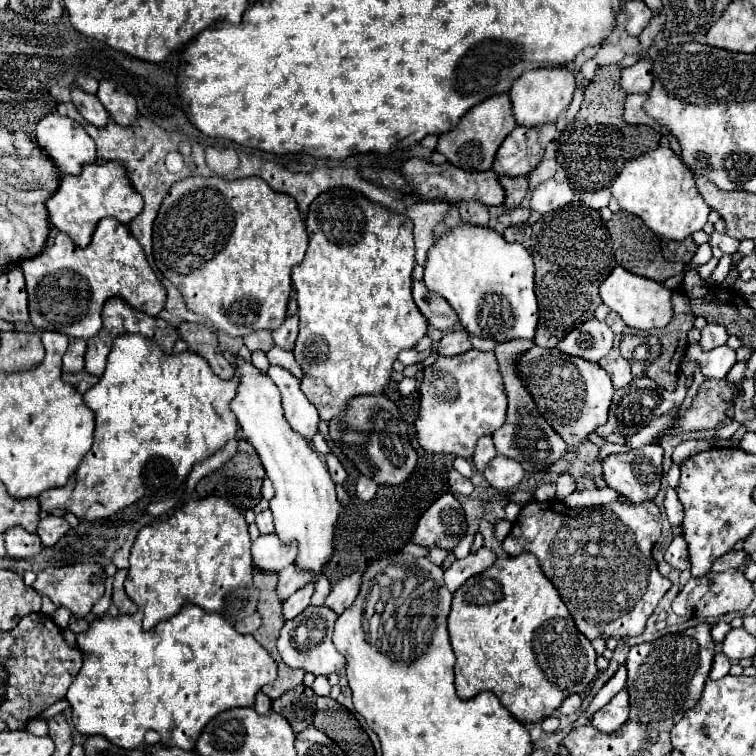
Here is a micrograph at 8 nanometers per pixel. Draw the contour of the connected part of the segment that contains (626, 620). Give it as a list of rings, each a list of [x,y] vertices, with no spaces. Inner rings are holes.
[[[556,499],[532,501],[522,507],[518,519],[514,521],[510,535],[504,539],[504,551],[508,555],[520,555],[530,551],[540,559],[542,571],[560,591],[560,597],[566,603],[568,611],[572,613],[576,627],[590,641],[594,641],[596,637],[622,639],[640,635],[644,631],[646,621],[656,609],[658,601],[672,587],[670,579],[666,579],[664,575],[660,577],[656,561],[652,559],[652,547],[658,541],[660,533],[662,533],[660,509],[652,501],[642,503],[640,507],[628,501],[612,501],[600,507],[576,507],[576,509],[564,507]]]

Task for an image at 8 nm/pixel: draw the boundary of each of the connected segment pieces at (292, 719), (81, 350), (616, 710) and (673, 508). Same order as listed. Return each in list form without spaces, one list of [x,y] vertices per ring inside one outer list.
[[[296,687],[272,701],[272,711],[284,715],[292,725],[294,733],[312,725],[312,715],[316,713],[316,695],[310,687]]]
[[[72,339],[68,345],[68,351],[64,355],[64,373],[82,371],[84,369],[84,353],[86,353],[86,341]]]
[[[620,691],[608,705],[604,705],[590,721],[590,725],[594,725],[598,731],[604,733],[612,733],[616,729],[620,729],[626,719],[628,719],[628,691]]]
[[[668,487],[668,491],[666,491],[664,509],[666,509],[666,515],[668,515],[670,525],[672,525],[672,527],[680,527],[682,517],[684,517],[684,511],[682,511],[682,503],[678,501],[676,489],[672,489],[672,487]]]

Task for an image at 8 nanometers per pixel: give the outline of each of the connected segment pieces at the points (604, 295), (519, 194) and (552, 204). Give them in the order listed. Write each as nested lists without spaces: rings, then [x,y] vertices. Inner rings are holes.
[[[620,265],[614,267],[614,271],[600,285],[602,303],[608,305],[610,311],[616,311],[628,327],[634,327],[640,331],[648,331],[654,327],[666,327],[670,323],[670,319],[674,315],[670,295],[672,295],[672,291],[666,289],[662,283],[634,275]]]
[[[500,175],[498,179],[500,179],[500,185],[506,191],[504,207],[508,207],[508,209],[518,207],[522,203],[522,199],[526,197],[526,193],[528,193],[528,177],[506,177],[506,175]]]
[[[550,179],[550,181],[540,183],[540,187],[536,187],[532,191],[530,209],[538,211],[538,213],[548,213],[548,211],[556,211],[556,209],[568,205],[572,199],[574,199],[574,193],[568,187],[568,183]]]

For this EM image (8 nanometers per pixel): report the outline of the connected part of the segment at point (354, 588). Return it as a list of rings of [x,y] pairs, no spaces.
[[[352,573],[352,575],[344,577],[342,581],[338,581],[332,587],[332,591],[330,591],[330,595],[328,595],[324,605],[328,609],[336,611],[336,615],[342,615],[344,609],[348,609],[352,605],[352,601],[356,599],[356,595],[360,591],[360,583],[362,583],[362,575],[360,573]]]

